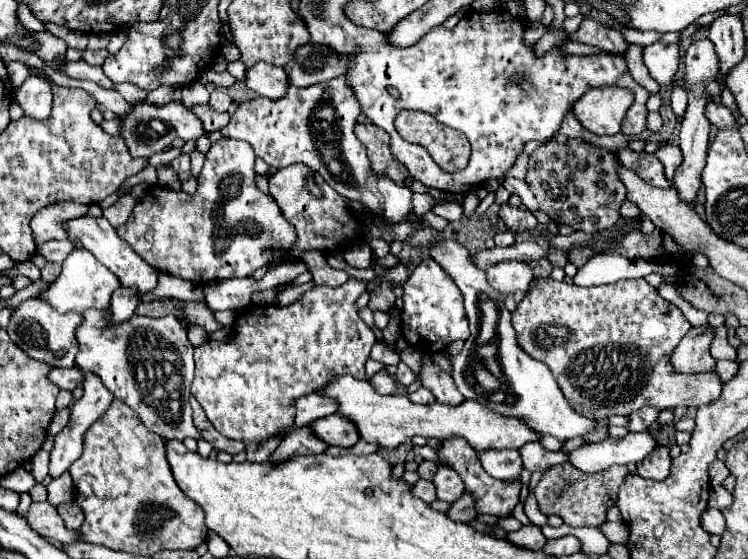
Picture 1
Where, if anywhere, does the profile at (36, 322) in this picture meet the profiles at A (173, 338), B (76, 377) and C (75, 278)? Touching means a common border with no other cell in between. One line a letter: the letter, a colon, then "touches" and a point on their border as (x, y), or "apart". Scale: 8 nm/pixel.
A: touches (76, 340)
B: touches (64, 368)
C: touches (56, 309)

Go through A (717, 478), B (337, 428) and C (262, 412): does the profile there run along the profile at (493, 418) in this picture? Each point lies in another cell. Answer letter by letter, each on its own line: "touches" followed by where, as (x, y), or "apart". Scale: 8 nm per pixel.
A: apart
B: touches (351, 422)
C: touches (340, 376)

